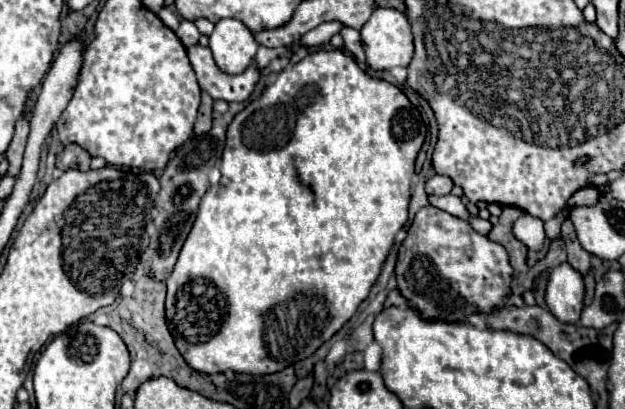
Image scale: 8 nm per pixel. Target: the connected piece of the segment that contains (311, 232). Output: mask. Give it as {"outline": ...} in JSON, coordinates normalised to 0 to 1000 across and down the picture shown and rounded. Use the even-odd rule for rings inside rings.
{"outline":[[[546,120],[533,125],[504,125],[488,144],[472,154],[469,164],[453,169],[443,183],[443,198],[430,208],[421,232],[402,247],[386,276],[376,281],[363,315],[360,369],[354,384],[354,443],[347,457],[334,457],[325,477],[325,501],[318,501],[315,535],[299,575],[299,589],[286,619],[280,658],[267,682],[267,731],[277,731],[277,711],[296,692],[296,682],[309,682],[309,672],[328,672],[328,682],[341,682],[347,702],[354,702],[354,721],[366,731],[366,760],[360,760],[360,800],[341,819],[341,829],[328,829],[328,839],[302,839],[302,829],[290,829],[290,819],[277,819],[283,853],[296,873],[296,883],[312,907],[328,912],[354,912],[354,907],[379,907],[402,917],[424,917],[437,907],[450,907],[466,888],[485,883],[501,868],[520,834],[526,834],[571,760],[574,741],[590,721],[594,697],[603,687],[610,653],[619,633],[619,619],[632,589],[632,570],[651,545],[651,511],[658,482],[658,433],[664,423],[664,389],[680,345],[680,306],[670,271],[658,257],[648,227],[616,193],[600,193],[587,183],[562,134]],[[472,447],[482,447],[488,462],[501,472],[501,501],[491,501],[491,472],[472,472]]]}

